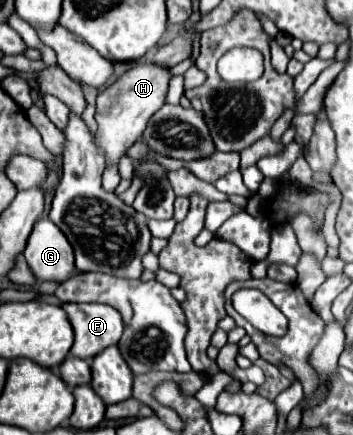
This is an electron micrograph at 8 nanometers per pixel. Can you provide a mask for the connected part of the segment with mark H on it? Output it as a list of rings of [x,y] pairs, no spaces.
[[[142,62],[142,64],[136,64],[132,70],[128,70],[104,92],[100,92],[98,104],[96,104],[96,124],[98,124],[96,146],[106,160],[106,166],[116,166],[118,160],[126,156],[128,148],[142,138],[142,132],[146,130],[148,120],[164,104],[168,82],[170,82],[168,70],[160,66],[152,66],[152,62]]]

